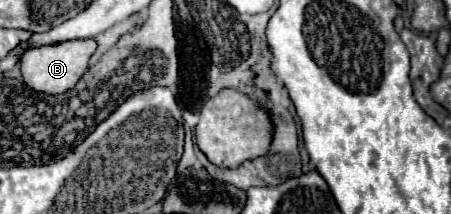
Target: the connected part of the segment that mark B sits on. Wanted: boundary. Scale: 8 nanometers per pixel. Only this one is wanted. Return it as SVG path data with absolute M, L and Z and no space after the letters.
M81 39L81 41L65 41L59 45L27 49L19 59L25 85L35 89L37 93L47 93L47 95L61 95L73 89L81 79L81 75L87 71L87 63L95 47L97 43L93 39Z

